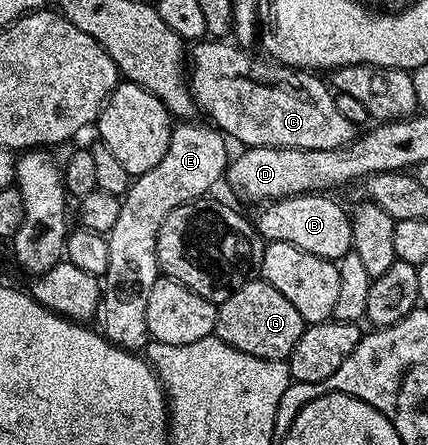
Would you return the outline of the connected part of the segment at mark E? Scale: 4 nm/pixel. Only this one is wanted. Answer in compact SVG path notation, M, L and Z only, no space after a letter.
M181 121L174 126L173 136L167 145L167 153L163 153L163 161L159 161L155 169L147 169L147 173L136 176L130 182L129 189L121 201L119 218L107 232L109 244L107 245L107 269L103 276L103 310L99 315L102 328L100 327L100 330L109 342L125 352L144 352L151 342L147 329L147 297L151 297L151 285L155 285L159 277L157 234L159 225L163 223L163 217L167 217L167 213L171 213L171 209L179 205L192 203L195 199L208 196L212 192L209 190L220 179L222 182L223 174L231 159L231 155L225 152L226 136L218 130L211 131L207 127L199 127L196 123Z

